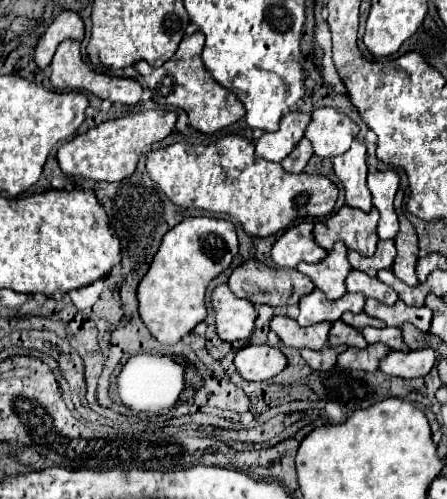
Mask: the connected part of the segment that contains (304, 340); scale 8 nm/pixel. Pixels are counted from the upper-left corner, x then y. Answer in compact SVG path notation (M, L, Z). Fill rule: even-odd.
M275 316L275 318L271 320L271 330L281 338L281 342L283 342L285 346L319 350L319 348L323 348L323 346L327 344L327 340L329 340L331 322L303 328L303 326L299 326L295 320L291 320L289 316Z

